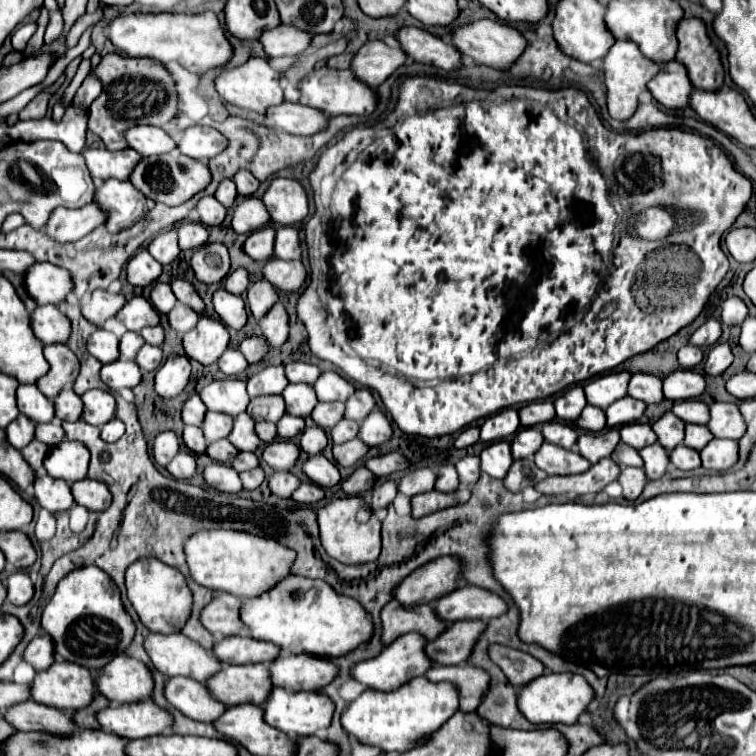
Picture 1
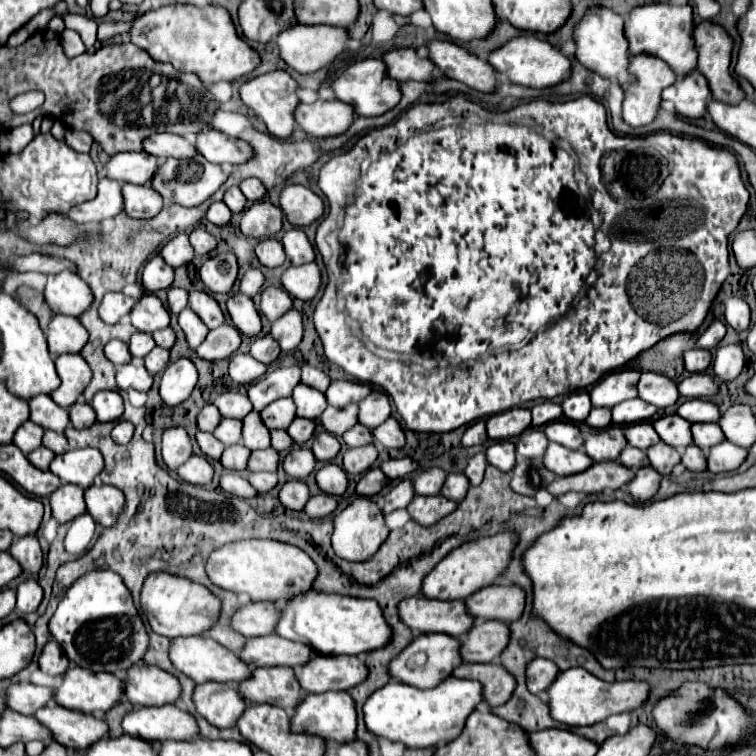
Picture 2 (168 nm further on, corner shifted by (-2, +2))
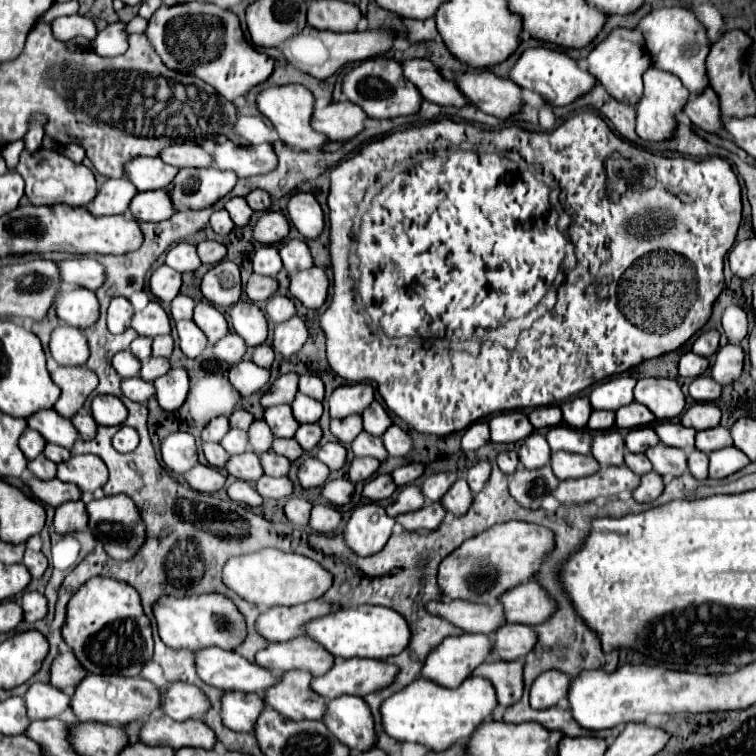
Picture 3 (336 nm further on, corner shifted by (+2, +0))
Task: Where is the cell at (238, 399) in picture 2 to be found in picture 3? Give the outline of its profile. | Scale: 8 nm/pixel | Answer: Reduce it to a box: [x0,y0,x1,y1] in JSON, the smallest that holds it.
[230,410,254,430]

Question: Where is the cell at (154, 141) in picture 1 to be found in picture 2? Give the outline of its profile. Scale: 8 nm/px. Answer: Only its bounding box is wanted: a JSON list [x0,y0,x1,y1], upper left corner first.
[144,134,198,158]

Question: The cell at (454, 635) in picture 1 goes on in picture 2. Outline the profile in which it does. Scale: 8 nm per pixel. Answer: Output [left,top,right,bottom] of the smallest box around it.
[460,620,508,662]

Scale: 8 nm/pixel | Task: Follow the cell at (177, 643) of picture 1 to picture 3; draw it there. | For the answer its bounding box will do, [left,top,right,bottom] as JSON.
[194,648,278,692]

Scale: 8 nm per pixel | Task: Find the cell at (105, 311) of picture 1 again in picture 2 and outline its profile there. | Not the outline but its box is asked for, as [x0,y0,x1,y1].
[98,292,134,324]

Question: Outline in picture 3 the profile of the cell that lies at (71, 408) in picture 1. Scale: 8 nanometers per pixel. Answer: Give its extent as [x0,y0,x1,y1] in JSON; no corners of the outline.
[72,414,96,440]

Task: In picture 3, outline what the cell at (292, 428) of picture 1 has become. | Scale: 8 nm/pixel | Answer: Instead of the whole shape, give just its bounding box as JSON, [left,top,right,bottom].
[296,424,322,452]

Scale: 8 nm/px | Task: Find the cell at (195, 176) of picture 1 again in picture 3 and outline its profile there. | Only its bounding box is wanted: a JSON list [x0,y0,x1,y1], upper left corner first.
[168,168,236,210]

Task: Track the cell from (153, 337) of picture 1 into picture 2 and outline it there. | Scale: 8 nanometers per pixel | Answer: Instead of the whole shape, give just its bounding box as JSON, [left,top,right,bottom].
[152,326,176,350]

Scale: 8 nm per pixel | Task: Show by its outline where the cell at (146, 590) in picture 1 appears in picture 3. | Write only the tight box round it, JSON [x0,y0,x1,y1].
[154,594,246,650]

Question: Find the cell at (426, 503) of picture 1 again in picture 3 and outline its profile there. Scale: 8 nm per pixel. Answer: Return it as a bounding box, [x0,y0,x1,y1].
[396,502,446,530]

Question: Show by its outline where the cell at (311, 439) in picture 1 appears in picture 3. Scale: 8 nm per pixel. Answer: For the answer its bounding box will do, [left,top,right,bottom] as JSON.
[316,442,346,470]

